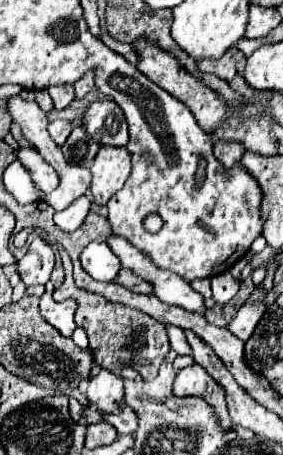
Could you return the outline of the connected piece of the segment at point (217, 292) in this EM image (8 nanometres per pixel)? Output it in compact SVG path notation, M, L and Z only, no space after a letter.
M225 270L211 278L211 290L213 290L215 302L223 304L223 302L229 302L239 292L239 282L231 276L229 270Z

